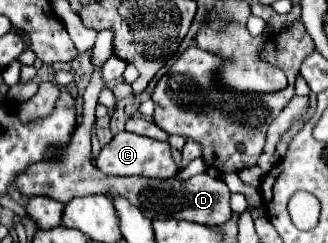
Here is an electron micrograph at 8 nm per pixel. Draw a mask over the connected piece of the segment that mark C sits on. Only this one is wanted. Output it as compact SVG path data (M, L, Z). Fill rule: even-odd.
M119 132L113 136L113 140L101 148L101 154L97 156L95 164L115 176L149 176L149 178L167 178L177 174L177 164L171 158L171 148L167 142L151 140L147 136L131 134L131 132Z

